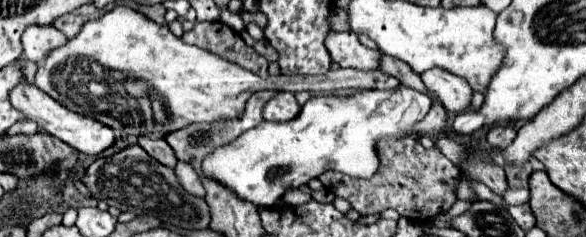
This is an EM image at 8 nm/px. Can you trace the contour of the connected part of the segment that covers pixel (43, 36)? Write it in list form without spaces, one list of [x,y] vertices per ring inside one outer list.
[[[30,26],[22,34],[24,56],[38,64],[38,62],[42,62],[42,58],[46,58],[46,54],[50,50],[54,50],[56,46],[64,46],[66,40],[68,38],[54,26]]]

